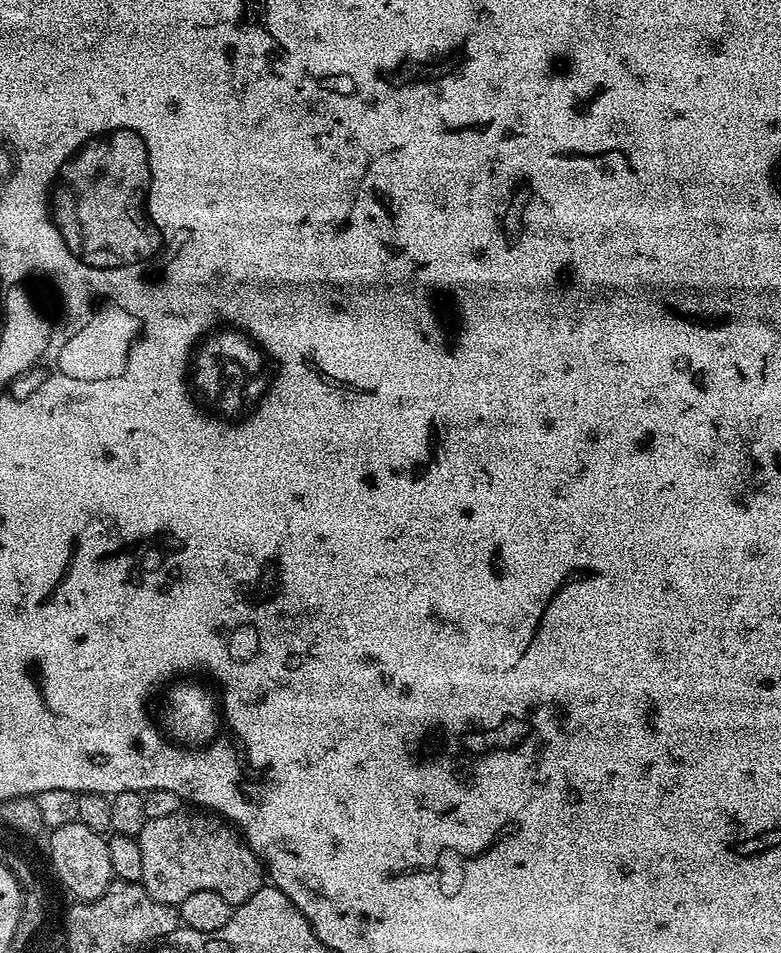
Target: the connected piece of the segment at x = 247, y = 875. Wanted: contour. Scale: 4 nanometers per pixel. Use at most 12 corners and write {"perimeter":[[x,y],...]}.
{"perimeter":[[181,810],[138,837],[144,889],[178,906],[214,890],[233,906],[266,872],[219,814]]}

